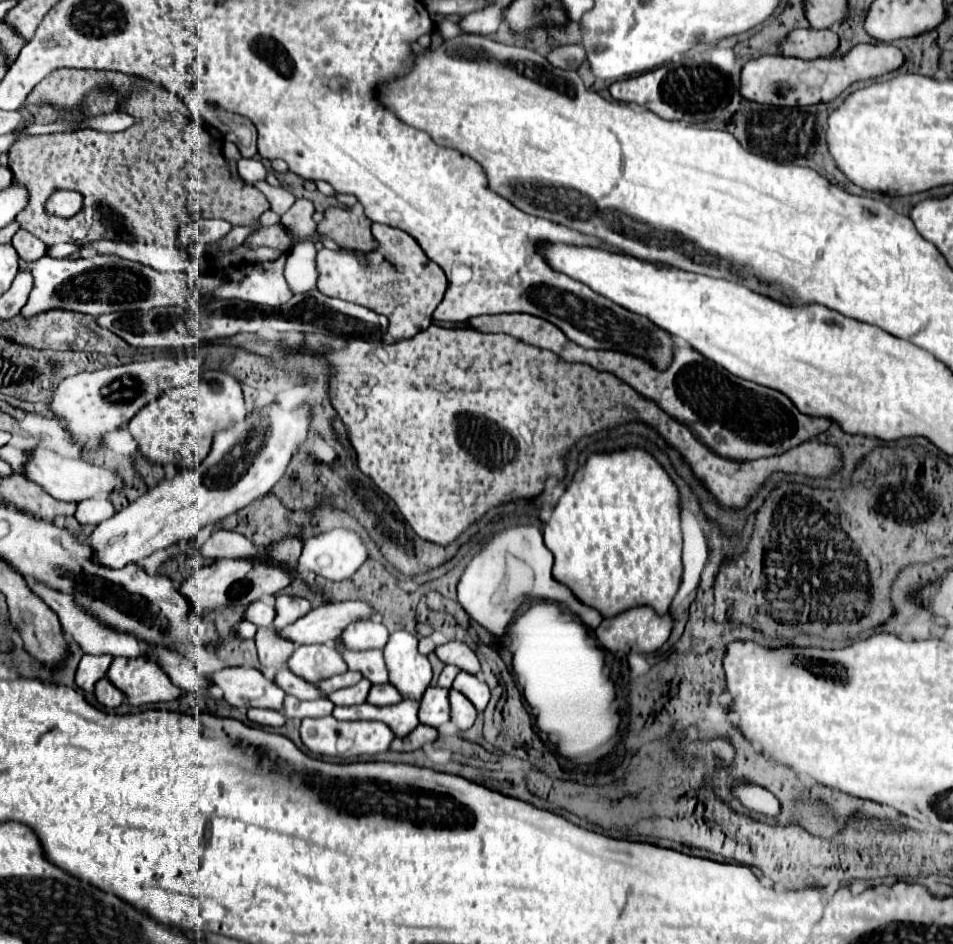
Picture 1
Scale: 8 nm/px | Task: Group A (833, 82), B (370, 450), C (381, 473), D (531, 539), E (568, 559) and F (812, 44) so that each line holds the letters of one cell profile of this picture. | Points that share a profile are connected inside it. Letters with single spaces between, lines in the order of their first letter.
A
B C
D
E
F

